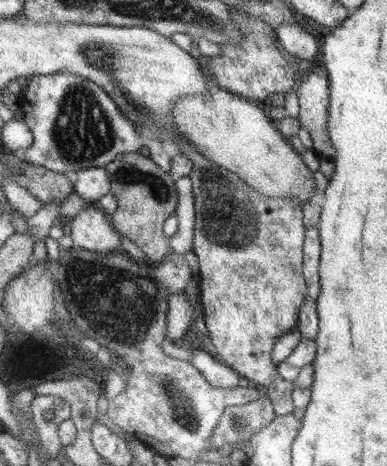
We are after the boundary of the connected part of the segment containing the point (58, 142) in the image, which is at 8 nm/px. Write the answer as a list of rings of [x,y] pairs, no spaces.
[[[68,71],[34,75],[29,77],[27,89],[18,100],[23,102],[20,107],[22,121],[29,127],[33,136],[32,146],[24,150],[26,163],[66,175],[93,167],[107,168],[121,154],[139,151],[142,148],[143,141],[134,130],[134,125],[121,114],[106,91],[89,78]]]

